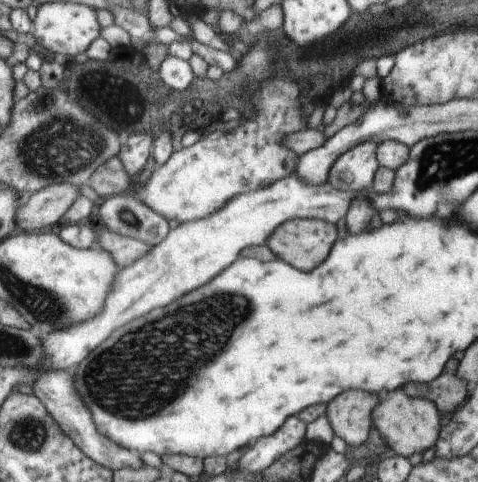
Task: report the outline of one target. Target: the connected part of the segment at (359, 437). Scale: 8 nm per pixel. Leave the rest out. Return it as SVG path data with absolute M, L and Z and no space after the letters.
M345 390L328 402L328 416L334 434L347 445L359 446L369 438L373 409L380 403L378 395L363 390Z

